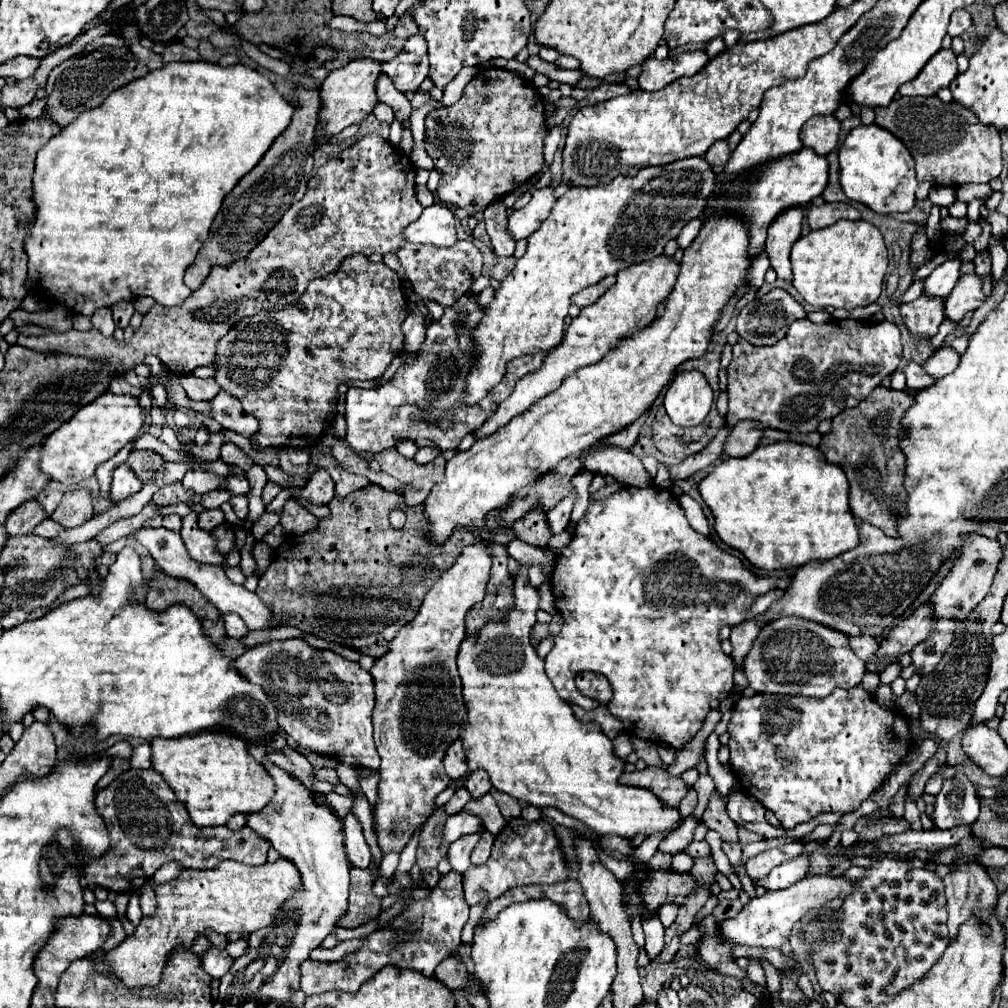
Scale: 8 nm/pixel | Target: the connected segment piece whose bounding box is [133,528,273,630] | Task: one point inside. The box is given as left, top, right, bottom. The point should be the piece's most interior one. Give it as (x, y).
(166, 547)

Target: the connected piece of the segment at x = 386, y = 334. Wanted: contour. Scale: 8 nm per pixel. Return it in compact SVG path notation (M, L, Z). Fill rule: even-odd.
M361 254L350 256L345 259L337 272L309 282L309 288L307 288L305 294L301 294L301 300L295 300L285 310L259 312L259 314L247 316L245 320L235 324L227 332L227 336L223 336L219 340L219 344L217 344L215 360L219 362L219 372L217 372L215 380L221 384L221 388L229 390L231 394L249 394L251 390L247 386L253 388L253 396L259 398L259 412L255 412L255 418L259 420L259 426L261 426L255 440L259 442L261 448L271 448L271 446L273 448L303 448L303 446L311 446L319 438L319 434L325 430L325 418L331 412L331 398L335 396L337 386L341 384L341 380L343 382L349 382L349 380L375 380L375 378L383 376L383 372L387 370L391 360L403 352L401 324L403 324L405 316L407 316L407 302L405 302L405 296L403 296L403 286L401 286L399 274L393 272L384 262L369 262L369 259Z

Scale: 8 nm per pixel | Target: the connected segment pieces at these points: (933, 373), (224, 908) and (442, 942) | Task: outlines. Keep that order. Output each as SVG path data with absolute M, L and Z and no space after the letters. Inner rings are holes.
M945 346L945 348L939 348L939 350L923 364L923 370L925 370L925 374L929 374L931 378L939 380L939 378L947 376L949 372L953 372L953 370L957 368L957 362L959 362L959 354Z
M285 858L263 866L245 866L225 860L211 870L183 870L181 874L185 876L157 886L155 912L143 916L135 926L135 932L97 962L95 972L113 974L131 990L139 986L157 986L173 950L189 950L193 942L199 936L207 936L209 930L221 934L261 930L273 922L275 912L285 904L293 890L301 886L297 868Z
M449 872L439 878L437 886L423 900L415 900L403 908L399 916L379 926L373 934L365 938L361 948L337 962L301 962L301 990L307 996L323 994L329 990L357 992L359 986L377 974L385 966L395 968L413 968L427 978L433 978L435 966L449 958L461 946L461 930L469 918L469 906L463 898L461 874Z

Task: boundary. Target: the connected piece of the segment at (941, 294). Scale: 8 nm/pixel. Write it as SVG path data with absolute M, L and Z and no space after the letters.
M947 260L941 266L937 266L931 276L927 276L925 286L923 286L923 296L927 298L947 298L959 280L959 268L961 260Z

